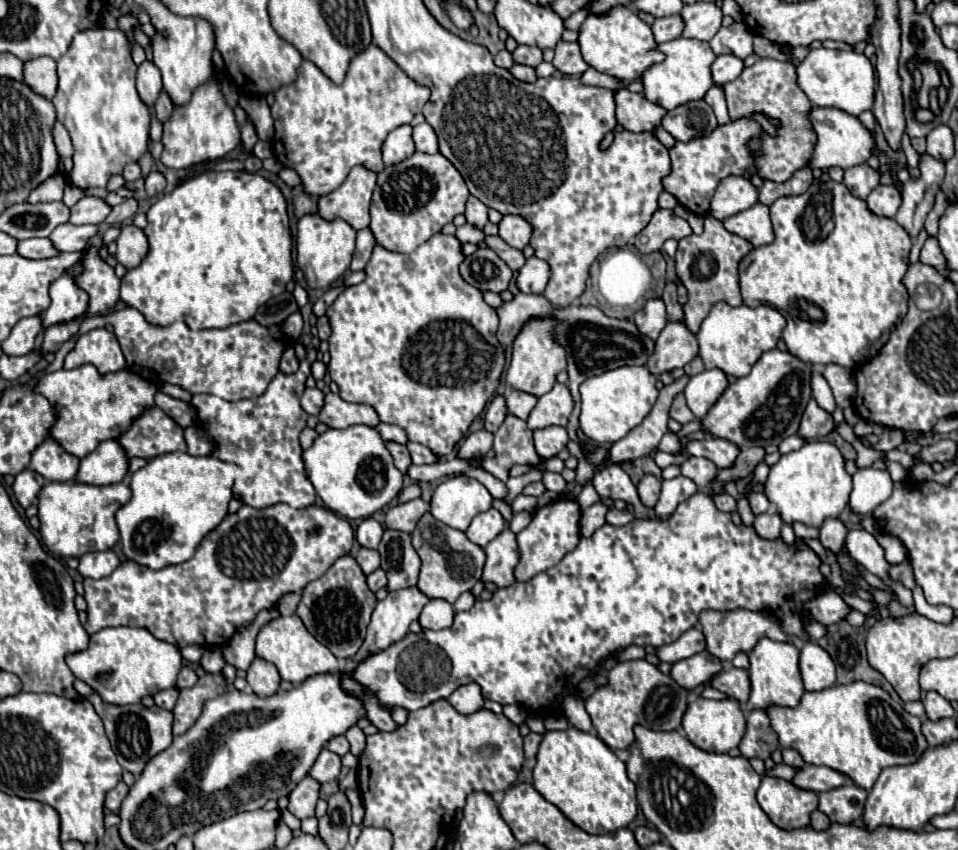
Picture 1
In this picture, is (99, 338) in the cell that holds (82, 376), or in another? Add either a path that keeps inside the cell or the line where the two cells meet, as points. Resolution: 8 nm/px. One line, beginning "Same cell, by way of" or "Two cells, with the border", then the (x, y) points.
Two cells, with the border (64, 368), (70, 370), (82, 365), (92, 364), (101, 376), (117, 373), (127, 368)

